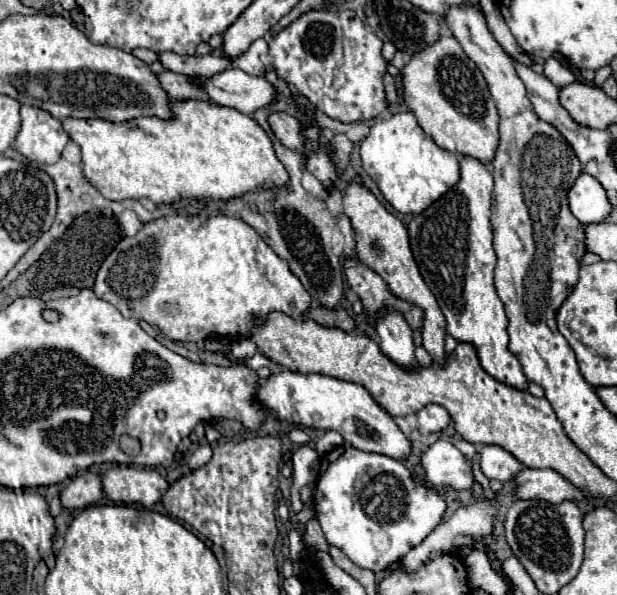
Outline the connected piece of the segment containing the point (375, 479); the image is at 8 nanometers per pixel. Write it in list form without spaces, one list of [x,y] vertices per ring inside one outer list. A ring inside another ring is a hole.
[[[347,442],[323,456],[313,506],[315,518],[319,520],[327,542],[341,548],[357,566],[367,568],[371,572],[387,570],[393,562],[401,560],[411,548],[419,546],[425,536],[441,522],[445,512],[445,502],[439,498],[439,494],[431,488],[415,486],[411,472],[399,460],[383,454],[357,450]]]

